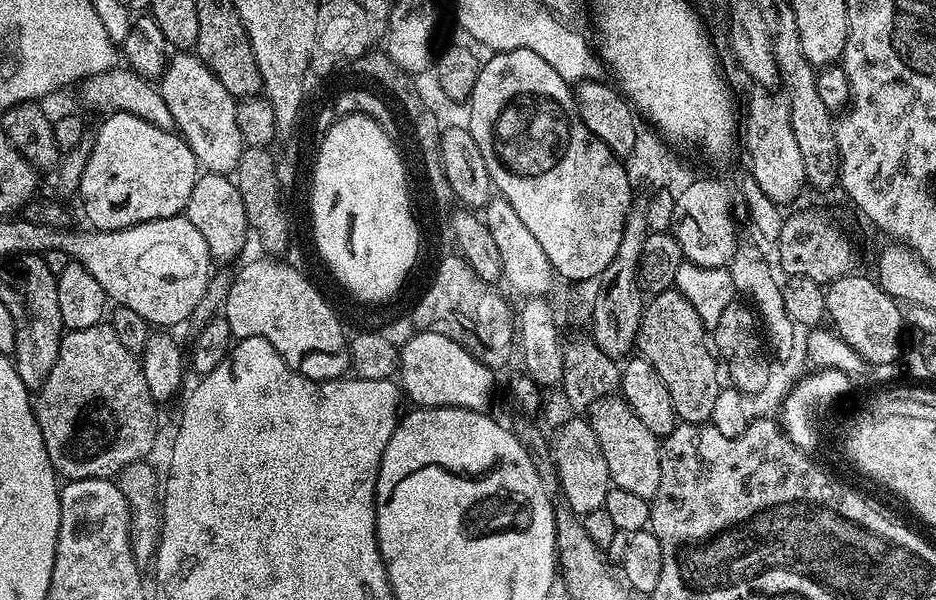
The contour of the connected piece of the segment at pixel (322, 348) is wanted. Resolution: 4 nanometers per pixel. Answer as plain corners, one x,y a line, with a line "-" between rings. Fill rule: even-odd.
258,259
245,263
230,286
222,318
233,337
242,340
251,336
266,338
281,358
306,378
338,380
349,371
350,340
346,331
337,327
336,320
316,292
288,268
261,264

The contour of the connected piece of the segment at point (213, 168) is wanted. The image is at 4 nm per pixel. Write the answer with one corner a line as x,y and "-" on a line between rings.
192,50
177,51
169,59
168,63
164,65
164,74
158,81
158,87
166,106
170,106
170,114
174,114
174,122
179,135
183,136
185,142
190,146
197,165
204,172
235,173
246,147
242,138
242,130
238,130
237,97
232,96
230,90
226,90
226,86
222,86
222,82
218,82
218,78
214,78
212,71

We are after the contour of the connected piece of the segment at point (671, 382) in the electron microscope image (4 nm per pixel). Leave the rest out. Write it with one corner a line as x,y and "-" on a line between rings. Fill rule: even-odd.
658,292
645,303
634,348
646,362
650,362
650,366
654,366
654,370
658,370
658,378
662,378
666,390
670,390
676,419
685,424
709,423
714,414
714,402
722,389
722,368
709,340
698,310
681,292

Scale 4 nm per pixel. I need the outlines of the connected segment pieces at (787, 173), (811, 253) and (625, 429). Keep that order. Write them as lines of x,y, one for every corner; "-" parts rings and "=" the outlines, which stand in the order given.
754,88
742,114
742,140
750,160
750,175
762,192
775,204
787,206
805,187
805,167
794,136
787,99
770,93
766,88
=
796,212
793,216
789,215
780,231
778,247
780,247
779,267
784,267
789,277
801,276
812,279
818,285
827,286
833,280
847,276
855,269
852,267
856,264
856,248
848,241
847,234
838,225
831,224
826,217
819,216
816,212
=
619,394
604,396
592,405
590,423
598,438
598,446
602,446
602,458
606,458
609,481
615,487
630,490
630,494
638,494
638,498
651,501
658,490
658,482
662,482
661,441
658,437
650,434
650,429

